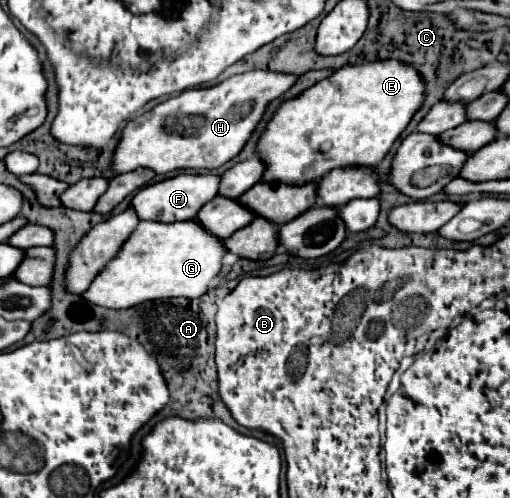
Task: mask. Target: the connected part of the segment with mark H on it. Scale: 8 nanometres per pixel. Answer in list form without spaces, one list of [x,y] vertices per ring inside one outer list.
[[[267,68],[231,76],[211,88],[185,90],[179,96],[157,104],[151,112],[127,122],[115,150],[113,170],[123,174],[143,166],[155,170],[157,174],[167,174],[187,168],[219,168],[243,150],[263,120],[267,106],[293,88],[295,82],[295,74]]]

